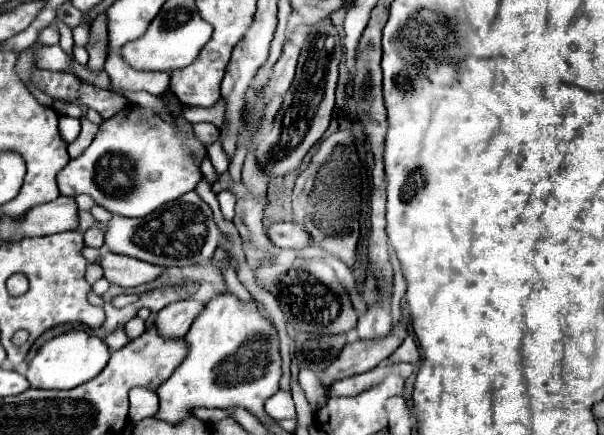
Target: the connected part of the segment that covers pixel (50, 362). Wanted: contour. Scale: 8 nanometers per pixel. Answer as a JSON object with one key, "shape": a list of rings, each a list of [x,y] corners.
{"shape":[[[70,331],[46,341],[28,365],[26,379],[34,389],[74,389],[94,379],[108,363],[110,351],[102,339],[84,331]]]}

